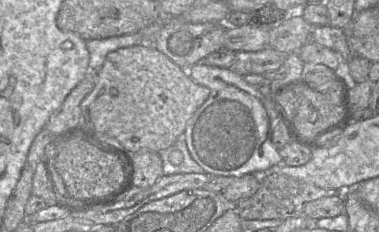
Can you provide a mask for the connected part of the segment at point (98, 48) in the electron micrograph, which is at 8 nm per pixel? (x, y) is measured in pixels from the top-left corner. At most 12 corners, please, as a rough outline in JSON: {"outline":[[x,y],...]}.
{"outline":[[139,33],[87,40],[90,72],[110,52],[141,44]]}

